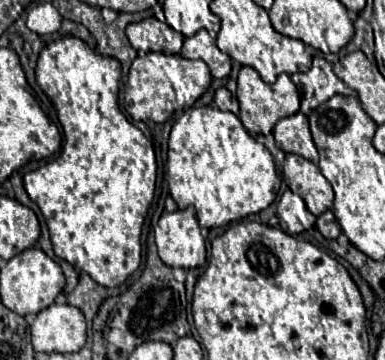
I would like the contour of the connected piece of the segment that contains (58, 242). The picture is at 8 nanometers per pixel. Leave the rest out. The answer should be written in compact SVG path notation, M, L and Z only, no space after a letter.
M63 36L59 40L53 40L51 44L47 44L41 54L39 54L39 60L37 60L37 68L35 68L35 74L37 74L37 82L39 86L43 88L43 92L51 98L55 110L57 110L57 116L59 116L59 122L63 126L63 136L65 136L65 144L59 152L57 158L53 158L51 162L47 162L45 166L37 168L37 170L31 170L25 174L25 190L27 194L31 196L31 200L39 206L43 218L45 218L45 224L49 228L49 236L51 236L51 242L53 242L53 250L59 258L67 260L69 264L75 266L75 270L83 270L87 272L97 284L101 286L107 286L107 288L115 288L119 286L121 282L125 282L125 278L129 274L133 274L141 264L141 229L143 226L143 220L145 220L145 214L149 210L151 200L153 200L153 192L155 192L155 176L157 176L157 164L155 164L155 150L153 144L145 138L145 134L133 126L125 114L120 108L119 100L117 100L117 94L119 94L120 80L122 77L121 64L117 58L111 58L111 56L101 56L97 54L93 48L89 48L89 44L85 44L81 38L75 38L75 36Z

